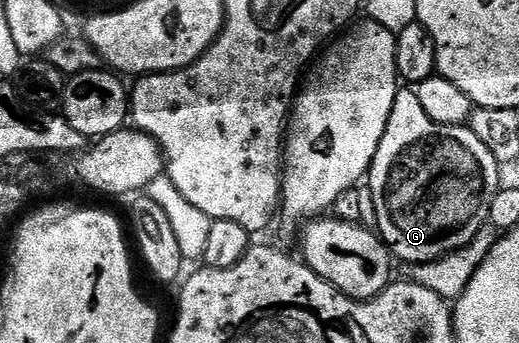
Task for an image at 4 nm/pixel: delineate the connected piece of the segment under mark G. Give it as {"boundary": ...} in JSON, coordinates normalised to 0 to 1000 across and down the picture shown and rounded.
{"boundary":[[[769,259],[763,292],[755,303],[755,327],[748,338],[748,362],[740,373],[740,397],[724,431],[724,455],[717,466],[709,510],[709,539],[723,598],[724,641],[730,644],[726,679],[736,703],[742,706],[746,729],[765,761],[769,752],[771,761],[782,764],[780,770],[803,770],[807,764],[830,764],[900,717],[917,688],[917,676],[925,676],[925,665],[942,650],[944,598],[956,571],[956,560],[963,551],[963,534],[969,528],[969,522],[965,525],[967,507],[960,496],[965,493],[956,455],[948,455],[948,443],[940,443],[940,431],[925,408],[925,397],[917,397],[917,385],[909,385],[904,364],[865,367],[863,362],[840,362],[840,350],[832,350],[832,338],[825,338],[825,327],[817,327],[817,312],[809,303],[803,271],[796,259]]]}

